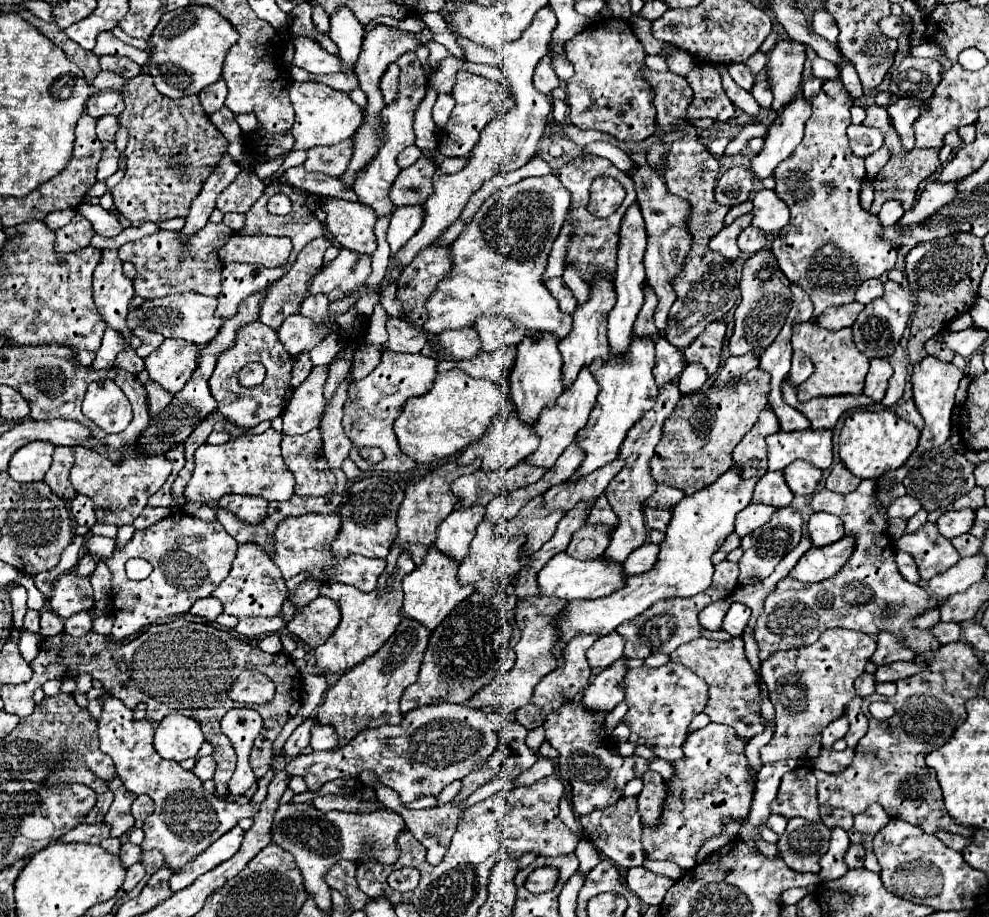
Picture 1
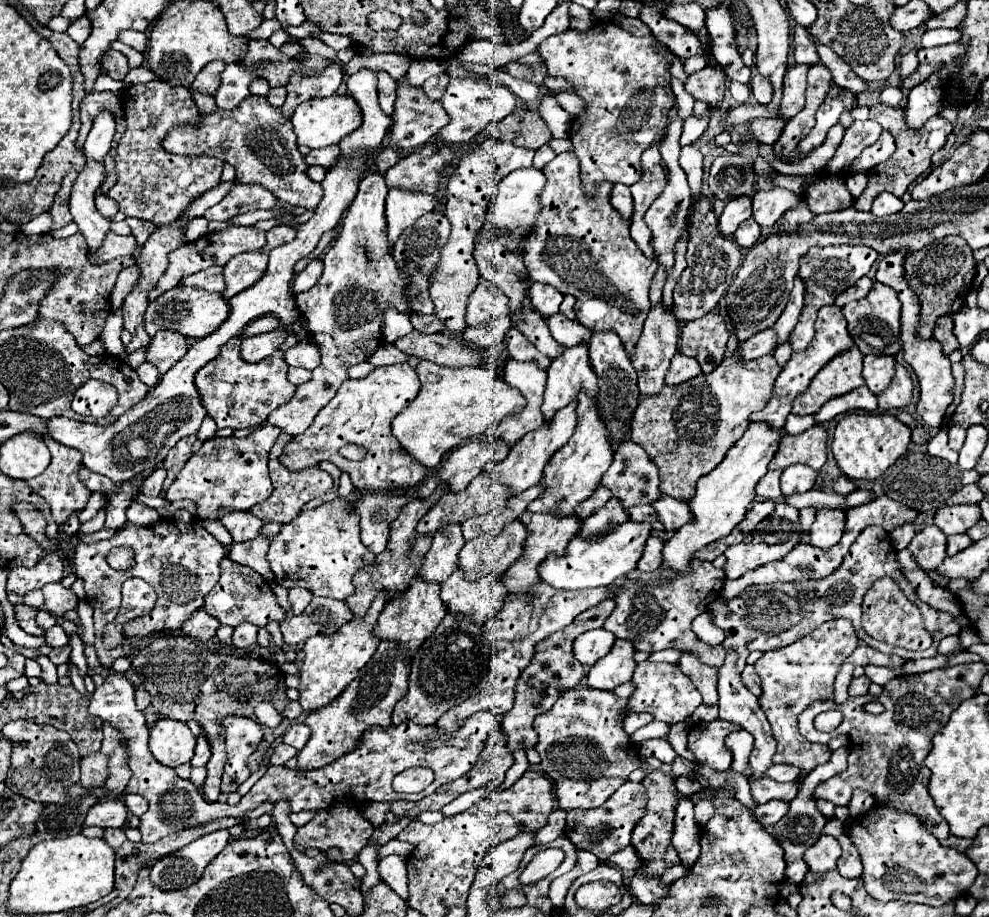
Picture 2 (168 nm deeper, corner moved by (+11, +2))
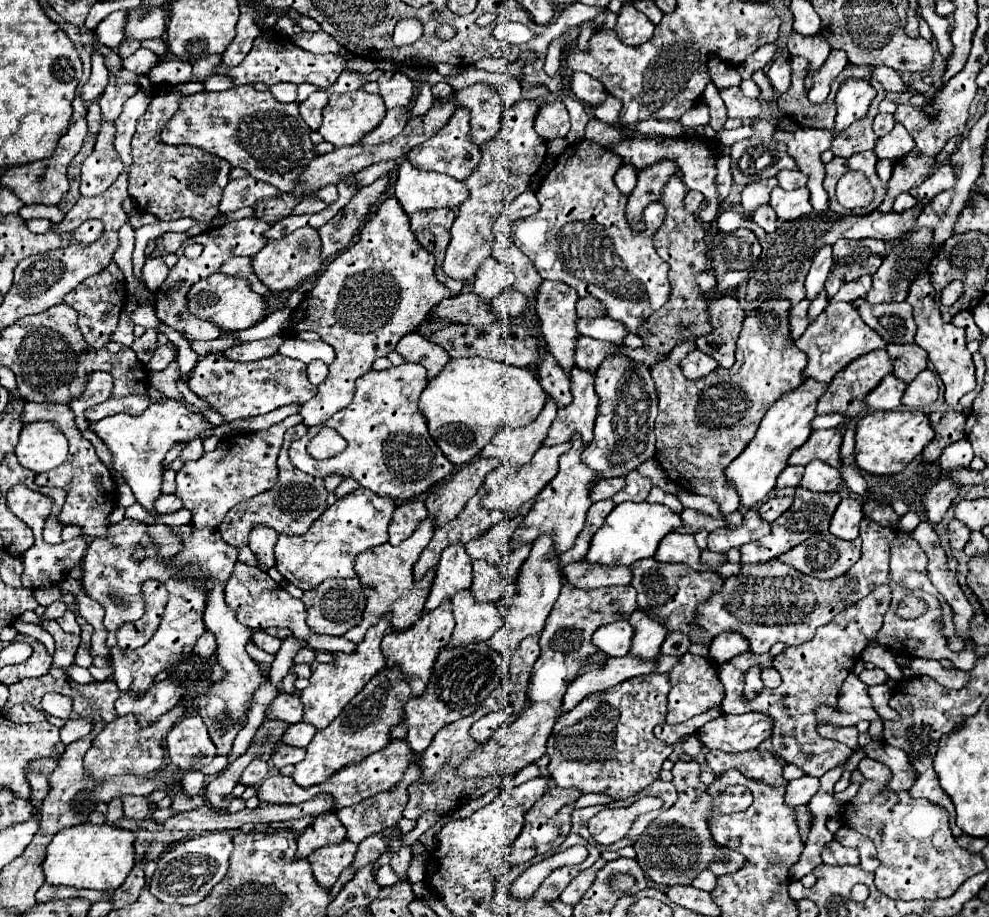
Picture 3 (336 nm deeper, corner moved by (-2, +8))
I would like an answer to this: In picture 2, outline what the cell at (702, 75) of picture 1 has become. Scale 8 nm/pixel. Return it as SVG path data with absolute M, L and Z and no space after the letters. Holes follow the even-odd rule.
M720 64L706 66L704 70L690 74L686 82L686 90L696 100L706 100L708 104L724 96L724 86L726 86L726 72L720 68Z

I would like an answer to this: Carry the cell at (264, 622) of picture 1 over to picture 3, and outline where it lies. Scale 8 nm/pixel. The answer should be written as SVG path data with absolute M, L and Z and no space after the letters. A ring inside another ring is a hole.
M253 630L253 642L255 642L257 648L261 648L261 650L265 650L269 654L275 654L281 648L281 640L275 638L275 636L269 636L263 630Z

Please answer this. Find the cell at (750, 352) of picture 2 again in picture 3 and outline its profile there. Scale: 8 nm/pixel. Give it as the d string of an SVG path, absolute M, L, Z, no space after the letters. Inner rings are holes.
M801 300L797 306L791 308L791 312L789 312L789 328L791 328L789 336L791 336L791 340L797 340L805 332L805 328L809 326L807 310L809 310L807 300Z

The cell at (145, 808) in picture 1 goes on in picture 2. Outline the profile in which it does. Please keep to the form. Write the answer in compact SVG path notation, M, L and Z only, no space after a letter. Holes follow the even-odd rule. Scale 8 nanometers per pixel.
M126 794L124 804L126 804L126 808L130 810L130 814L136 814L136 816L142 816L142 814L148 810L146 798L142 798L142 796L138 796L138 794Z

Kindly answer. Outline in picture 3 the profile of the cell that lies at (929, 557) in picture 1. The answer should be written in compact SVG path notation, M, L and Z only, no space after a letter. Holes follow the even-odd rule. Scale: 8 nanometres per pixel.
M951 520L949 528L947 528L947 534L949 534L949 548L951 550L963 550L963 546L969 540L971 530L965 524L961 524L959 520Z

